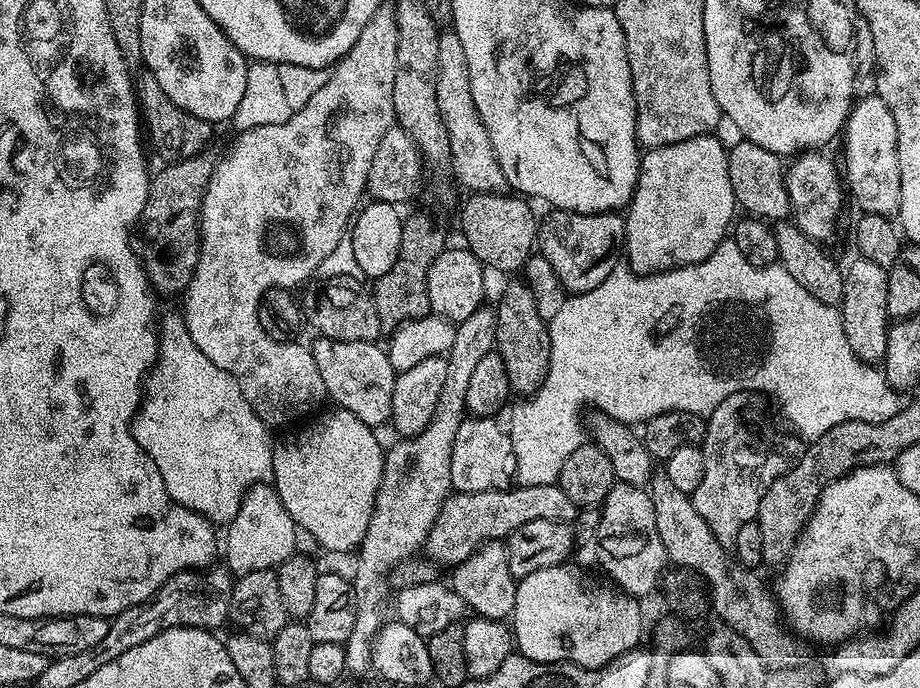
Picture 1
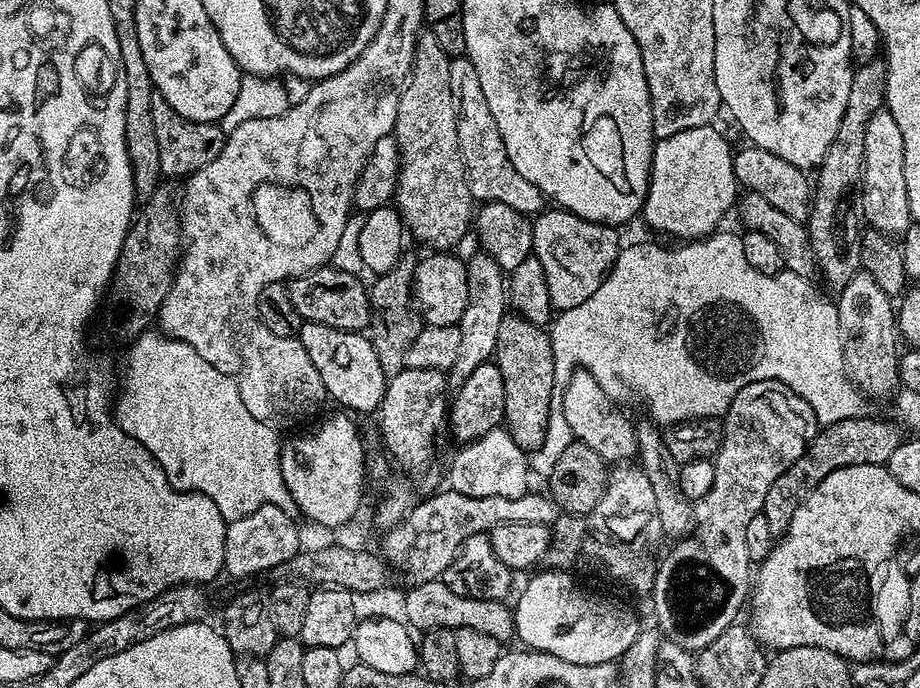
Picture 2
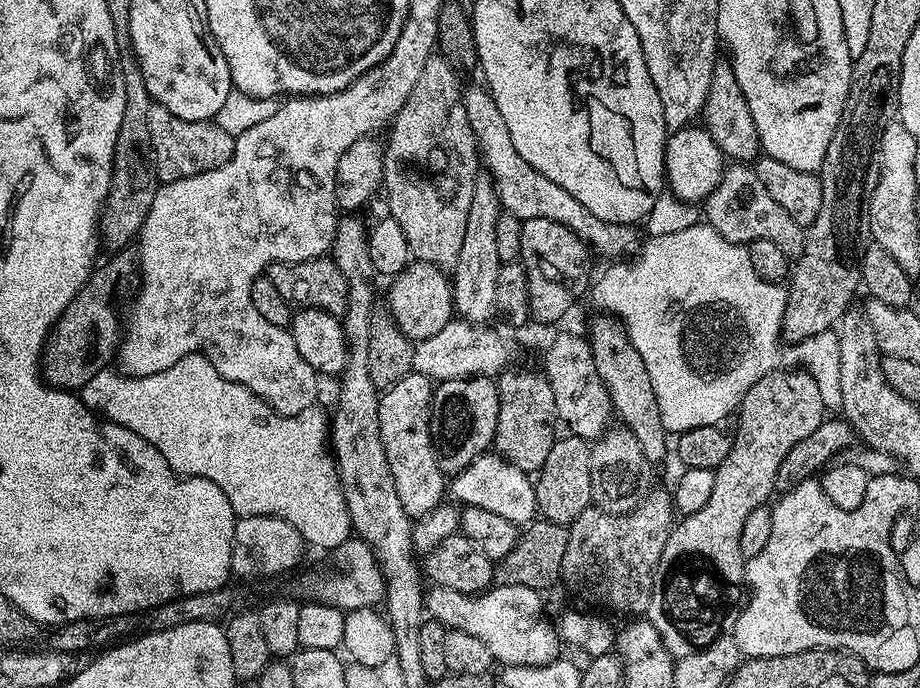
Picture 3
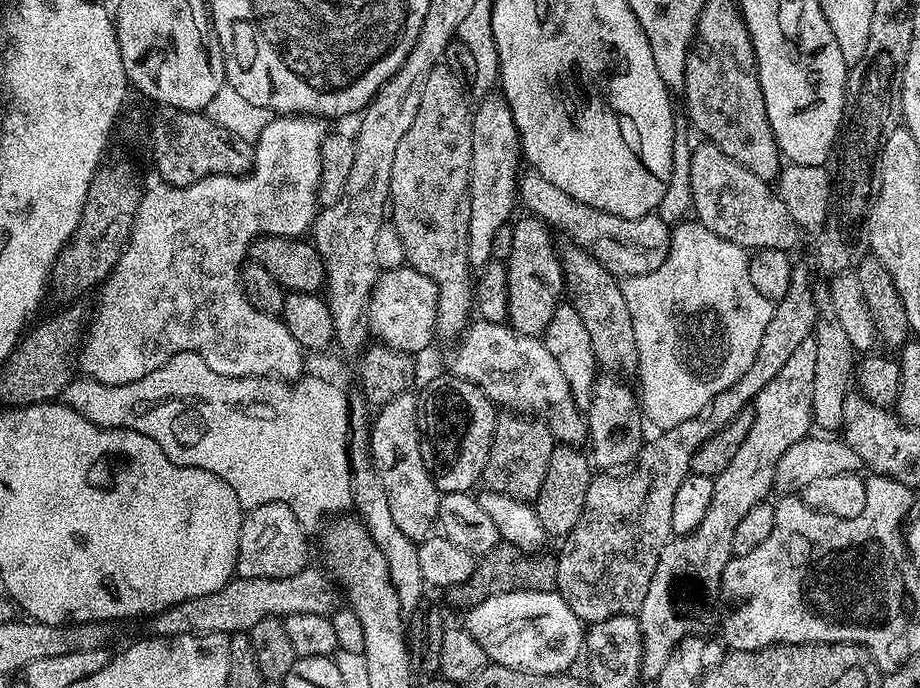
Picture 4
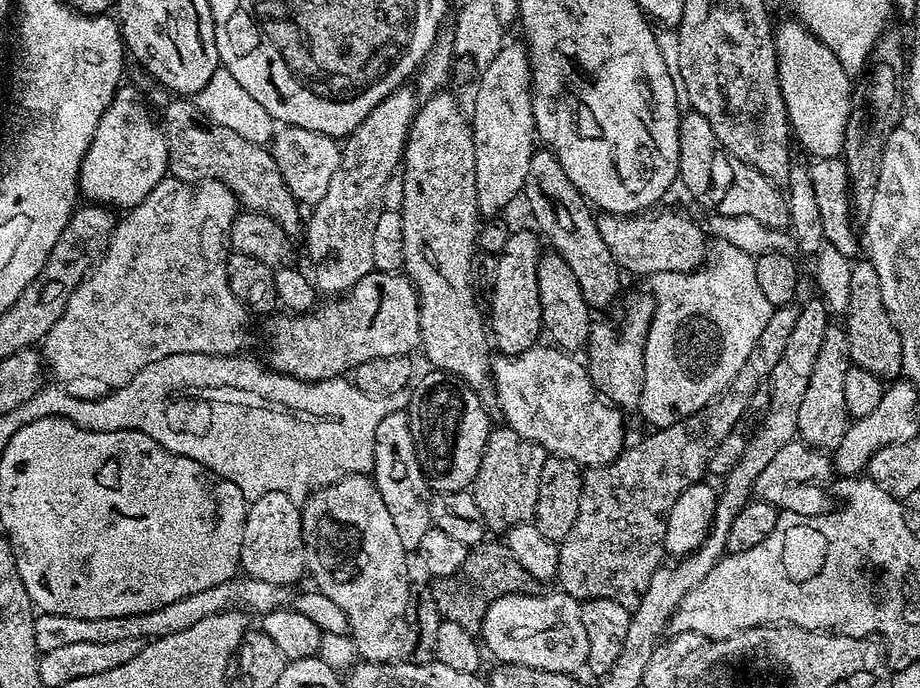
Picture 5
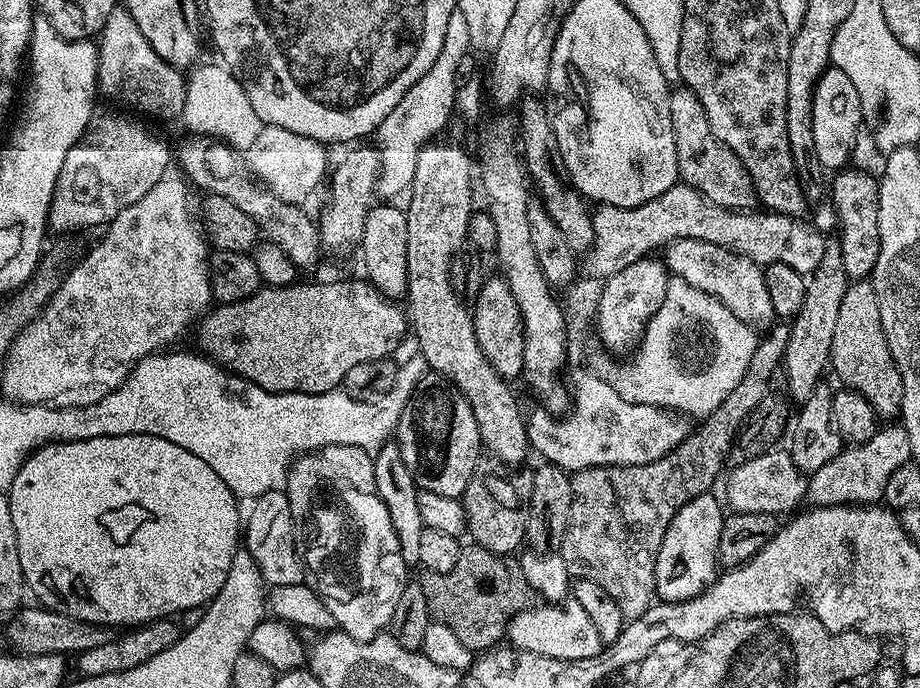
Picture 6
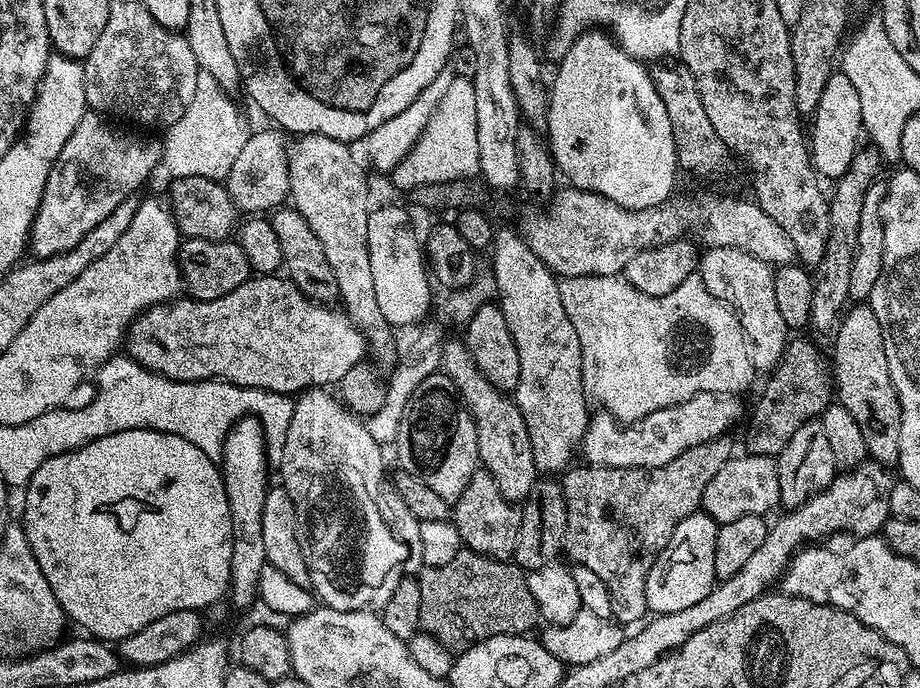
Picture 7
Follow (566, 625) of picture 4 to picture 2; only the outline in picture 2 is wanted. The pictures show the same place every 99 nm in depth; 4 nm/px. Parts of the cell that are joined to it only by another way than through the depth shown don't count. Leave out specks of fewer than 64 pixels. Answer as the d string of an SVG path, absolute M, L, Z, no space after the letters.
M443 579L418 584L409 587L407 591L408 597L404 600L402 616L413 629L420 628L421 633L435 628L469 628L482 630L482 634L490 634L490 638L498 638L502 642L513 639L514 612L507 603L498 600L462 598L462 594L454 594L454 590L450 590L450 586L446 586Z

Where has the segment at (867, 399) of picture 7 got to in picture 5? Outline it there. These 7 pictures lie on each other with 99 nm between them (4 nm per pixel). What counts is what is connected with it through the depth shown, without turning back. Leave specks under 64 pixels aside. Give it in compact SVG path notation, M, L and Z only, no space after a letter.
M860 259L853 263L850 270L850 302L846 313L848 321L843 321L842 324L845 334L848 335L850 361L855 367L868 370L878 379L891 382L904 371L902 338L898 338L898 330L894 330L890 314L886 314L886 302L882 302L882 286L878 282L878 270L874 270L871 260Z

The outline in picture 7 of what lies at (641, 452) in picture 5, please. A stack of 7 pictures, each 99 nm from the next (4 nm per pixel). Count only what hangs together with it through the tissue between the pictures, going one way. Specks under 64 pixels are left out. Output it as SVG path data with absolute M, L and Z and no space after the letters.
M722 435L717 440L702 442L702 446L690 446L690 450L678 454L674 462L661 468L611 468L585 463L584 468L572 466L563 473L562 483L566 498L563 551L566 556L568 552L567 559L572 564L581 564L594 570L594 574L598 574L598 578L606 582L606 590L610 590L613 617L621 625L639 625L649 615L646 574L650 574L650 566L656 561L656 555L670 543L674 526L678 526L682 518L701 507L702 494L706 492L706 486L710 486L710 478L714 478L714 474L718 474L718 470L726 466L728 460L733 459L734 451L732 452L732 444L728 439L727 435Z

